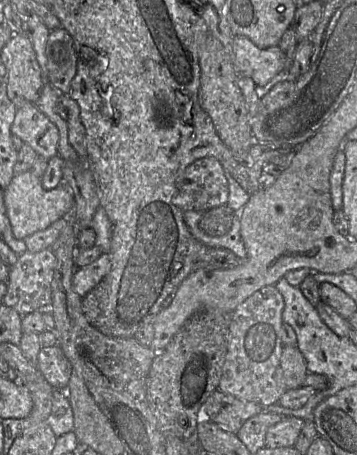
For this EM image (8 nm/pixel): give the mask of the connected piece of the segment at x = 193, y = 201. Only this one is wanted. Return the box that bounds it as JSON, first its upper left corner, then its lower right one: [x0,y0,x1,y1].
[172,157,228,211]

